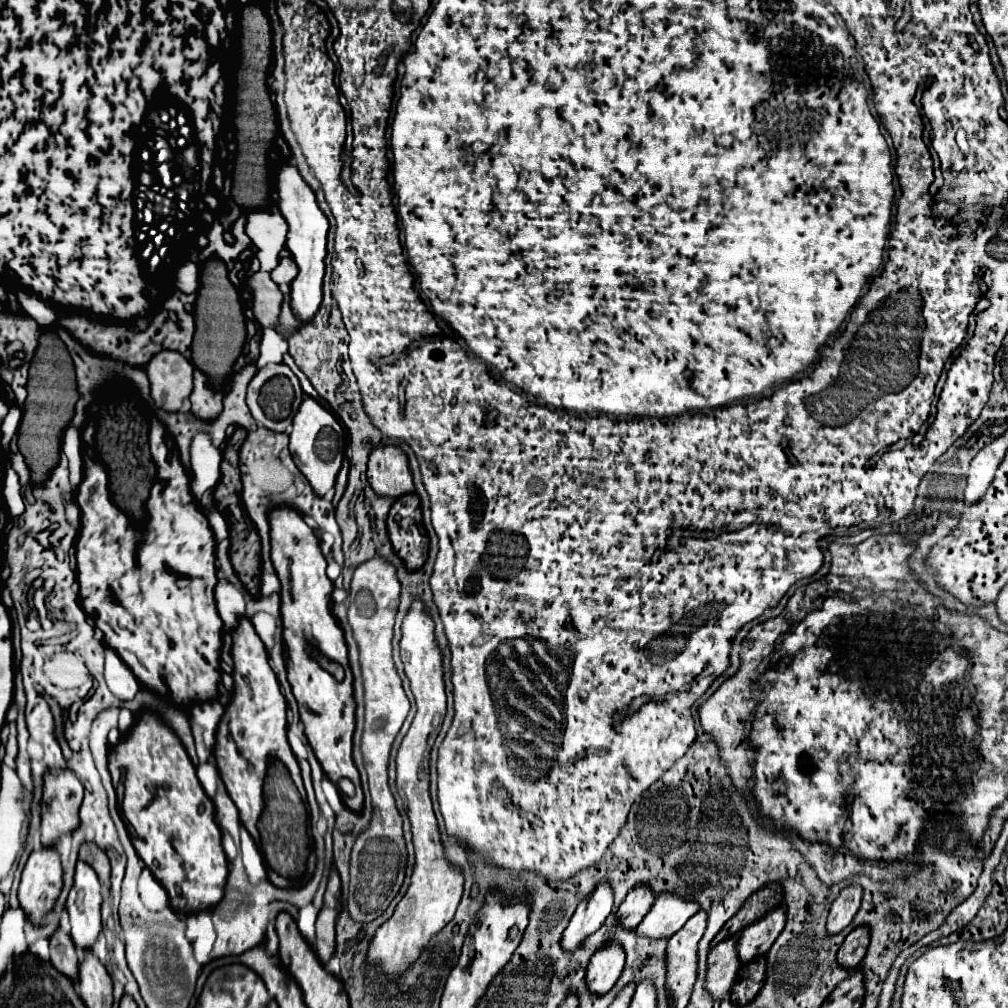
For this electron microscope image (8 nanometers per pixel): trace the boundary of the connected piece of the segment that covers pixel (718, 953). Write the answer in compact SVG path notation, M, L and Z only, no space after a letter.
M736 937L722 941L708 955L706 967L706 991L714 1001L728 997L732 985L736 983L736 973L740 971L740 961L736 953Z

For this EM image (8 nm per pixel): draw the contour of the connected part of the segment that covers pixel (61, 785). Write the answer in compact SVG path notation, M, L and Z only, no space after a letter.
M58 769L56 773L46 773L44 775L44 785L42 785L42 803L40 803L40 815L42 815L42 845L50 847L56 843L56 839L62 833L72 833L78 827L78 809L82 803L84 787L76 773L72 769Z

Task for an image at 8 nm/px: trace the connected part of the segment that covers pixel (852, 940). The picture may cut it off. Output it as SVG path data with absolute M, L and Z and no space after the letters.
M856 927L842 943L836 959L840 963L842 969L848 969L852 971L854 967L860 965L860 961L864 959L866 955L866 949L868 949L868 943L870 943L870 935L868 935L868 929L866 927Z

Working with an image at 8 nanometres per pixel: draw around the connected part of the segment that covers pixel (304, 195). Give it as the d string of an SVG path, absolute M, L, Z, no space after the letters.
M284 163L276 175L276 191L278 191L278 209L288 224L286 248L298 265L299 273L296 281L292 281L290 305L294 317L300 323L312 321L322 305L322 283L324 283L324 257L326 257L326 235L328 235L328 219L320 211L314 191L302 179L300 171L292 163Z

